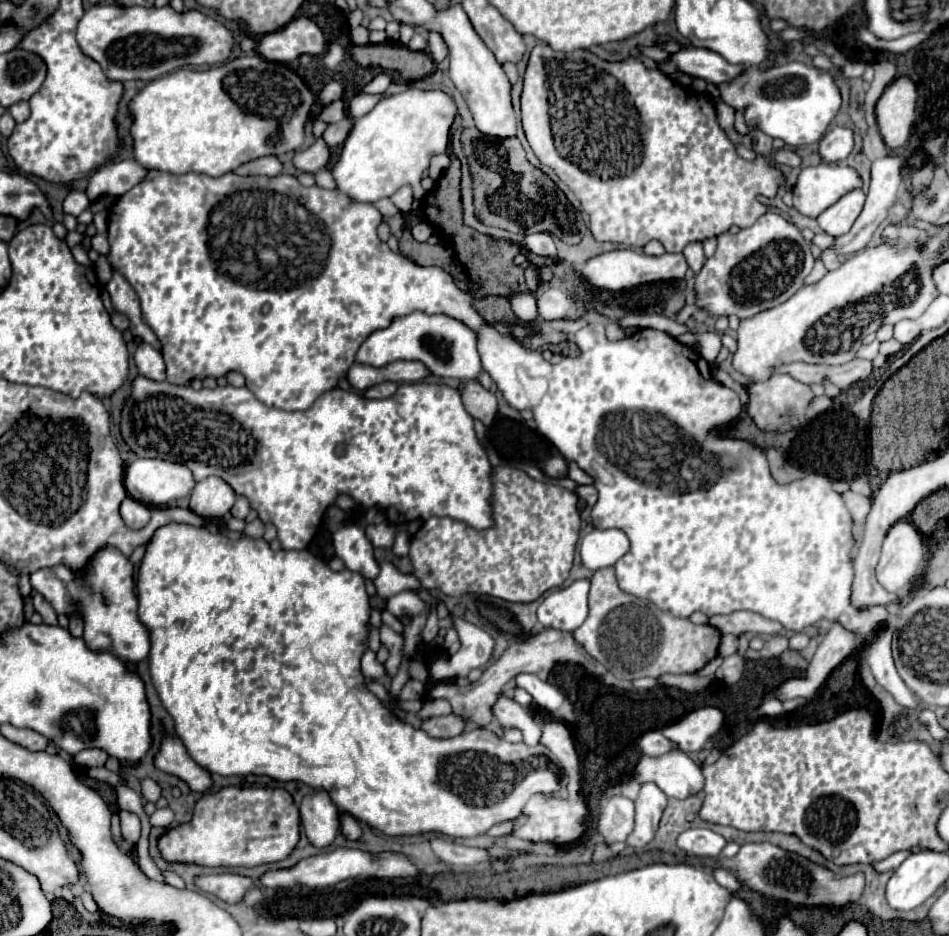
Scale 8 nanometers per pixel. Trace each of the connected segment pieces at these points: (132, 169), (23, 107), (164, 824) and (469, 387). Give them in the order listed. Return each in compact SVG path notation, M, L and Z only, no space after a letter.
M117 159L117 161L103 165L89 177L89 187L85 193L87 193L89 201L99 199L109 193L115 197L121 197L131 187L135 187L137 183L147 179L147 175L149 175L149 169L139 165L137 161Z
M21 101L21 103L17 103L17 105L11 105L9 107L9 113L11 113L11 117L17 121L17 123L23 123L23 121L27 121L29 119L29 103L27 101Z
M163 807L163 809L157 809L153 815L151 815L151 825L155 827L161 827L161 829L167 829L173 821L173 811L169 807Z
M467 381L465 389L461 393L461 399L463 399L467 413L473 419L481 421L485 427L493 425L497 411L499 411L497 397L493 393L489 393L487 389L483 389L483 385L479 381Z

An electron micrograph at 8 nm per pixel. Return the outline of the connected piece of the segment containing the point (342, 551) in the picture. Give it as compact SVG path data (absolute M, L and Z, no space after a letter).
M345 525L337 529L333 535L335 555L343 559L345 567L361 573L367 579L375 579L379 573L379 565L373 557L373 545L365 537L365 529L359 525Z

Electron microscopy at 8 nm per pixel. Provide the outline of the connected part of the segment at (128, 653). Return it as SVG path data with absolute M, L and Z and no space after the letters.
M105 547L97 557L93 557L93 565L85 573L73 573L63 565L37 569L29 575L31 585L39 591L57 613L69 615L79 611L85 619L85 635L83 639L91 649L111 651L121 661L139 663L149 655L149 633L145 625L137 617L137 597L133 593L133 565L129 559L113 549Z

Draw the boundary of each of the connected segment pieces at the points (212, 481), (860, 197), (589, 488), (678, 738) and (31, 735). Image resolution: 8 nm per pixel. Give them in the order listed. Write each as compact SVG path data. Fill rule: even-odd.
M207 477L199 481L191 493L189 509L201 517L223 517L235 503L233 489L219 477Z
M853 189L853 191L845 193L835 205L825 209L817 217L819 227L833 237L839 237L839 235L847 233L851 229L853 221L857 219L857 215L861 213L863 201L865 201L865 193L861 189Z
M577 485L575 493L579 499L587 501L587 505L593 505L597 501L597 489L593 485Z
M701 707L681 721L667 725L661 733L679 745L679 751L701 751L703 745L723 727L725 713L719 707Z
M1 725L1 735L29 751L43 751L49 745L49 741L33 729L17 729L13 725Z

